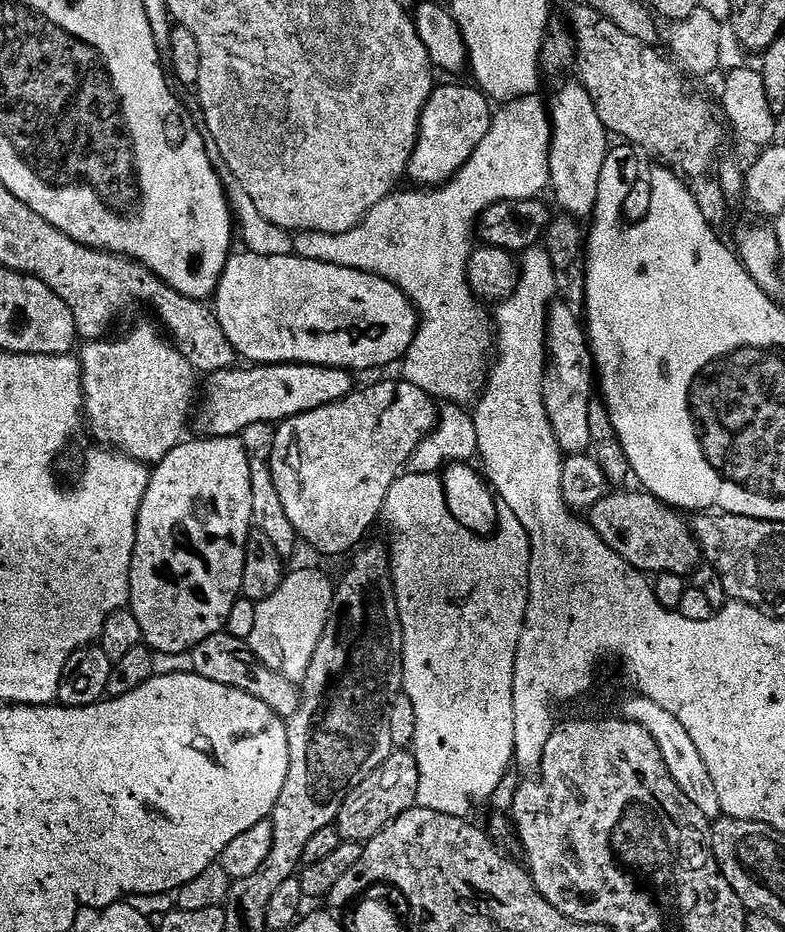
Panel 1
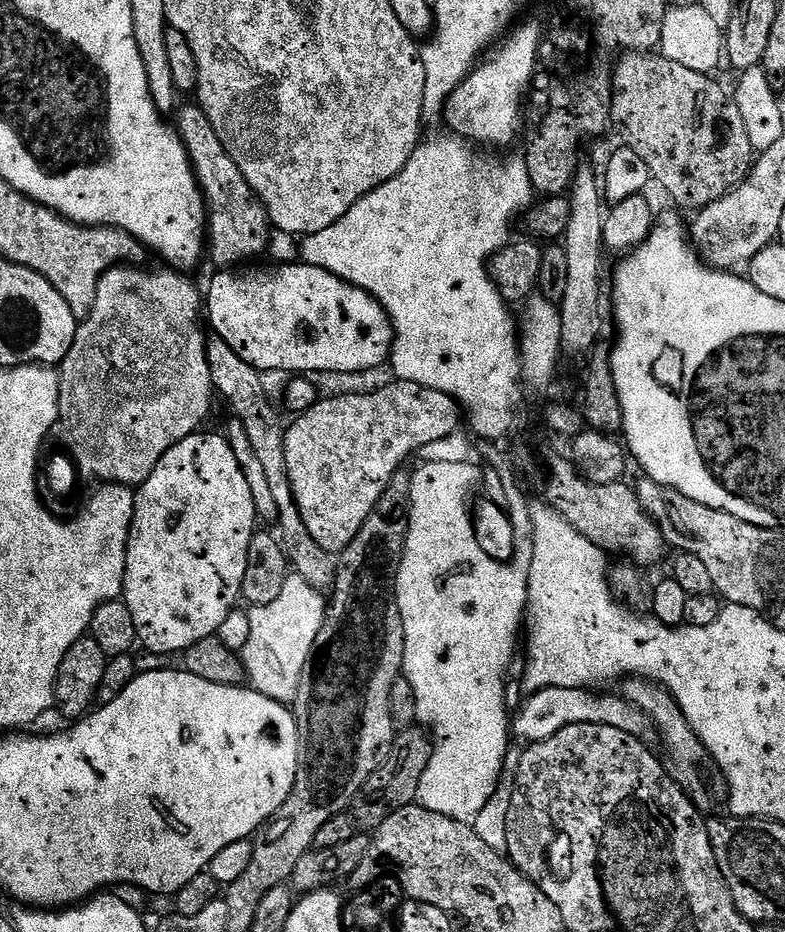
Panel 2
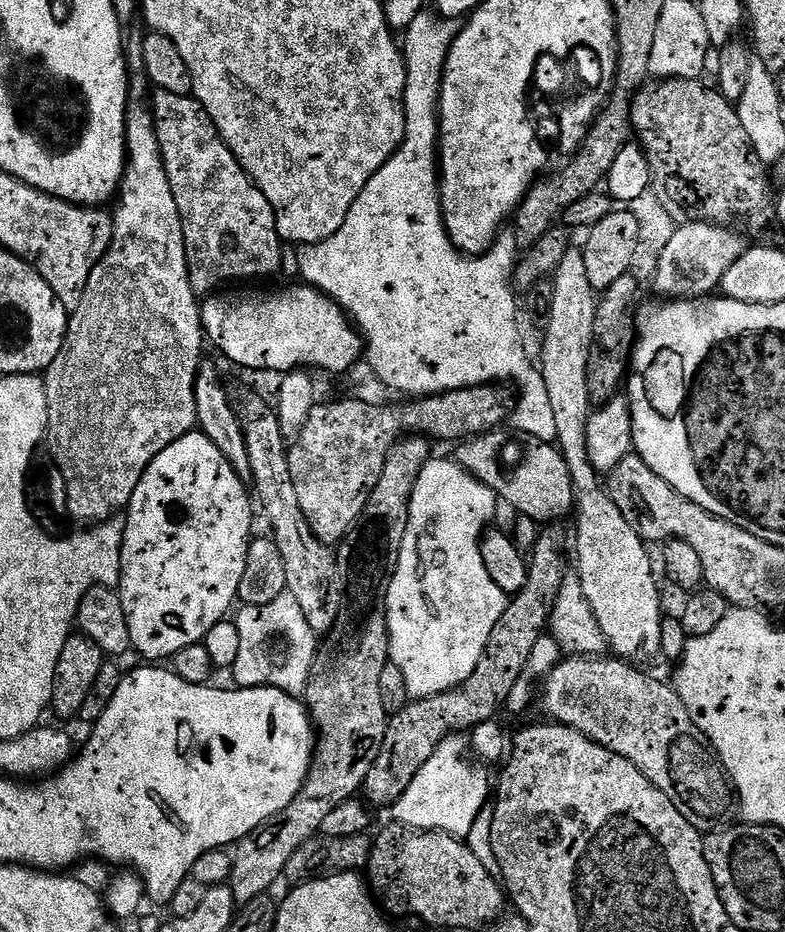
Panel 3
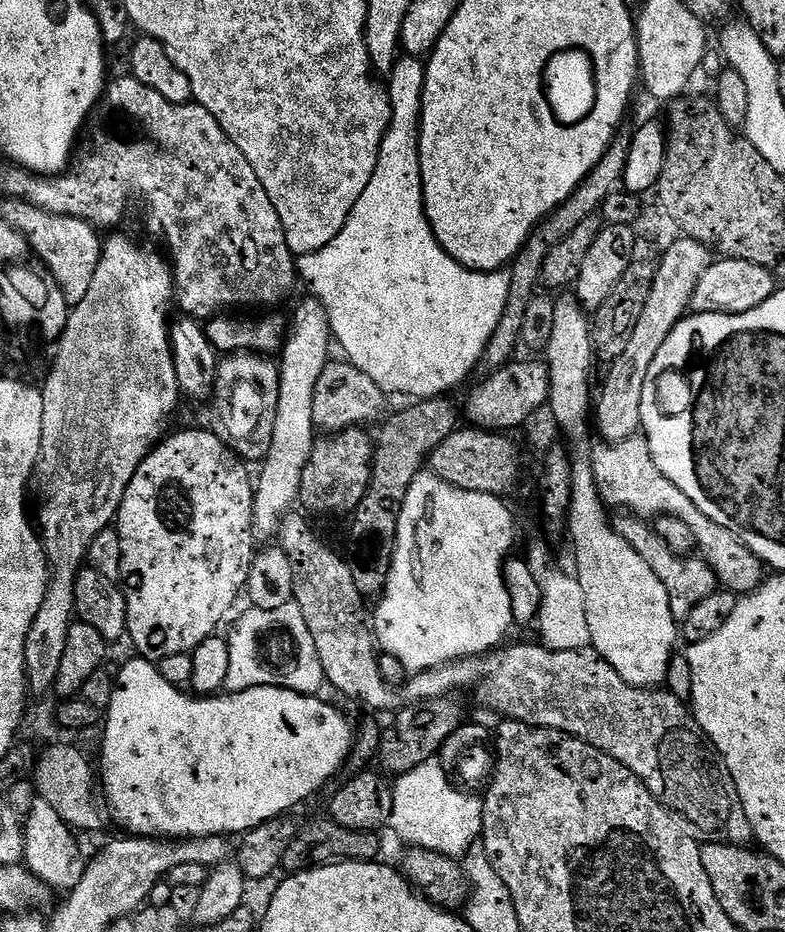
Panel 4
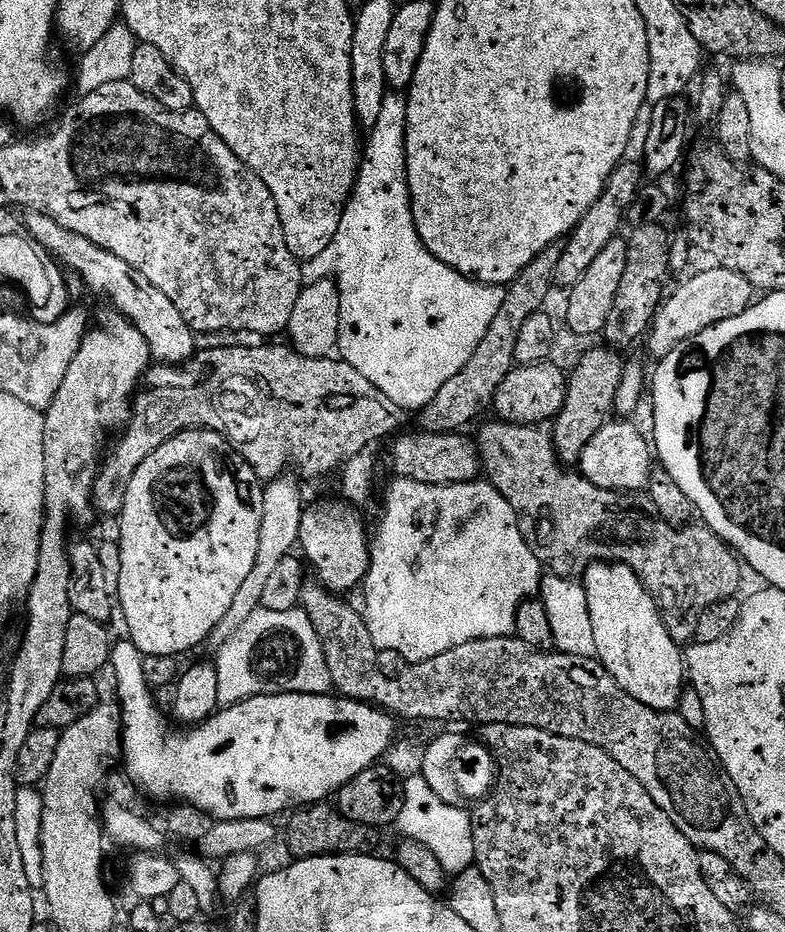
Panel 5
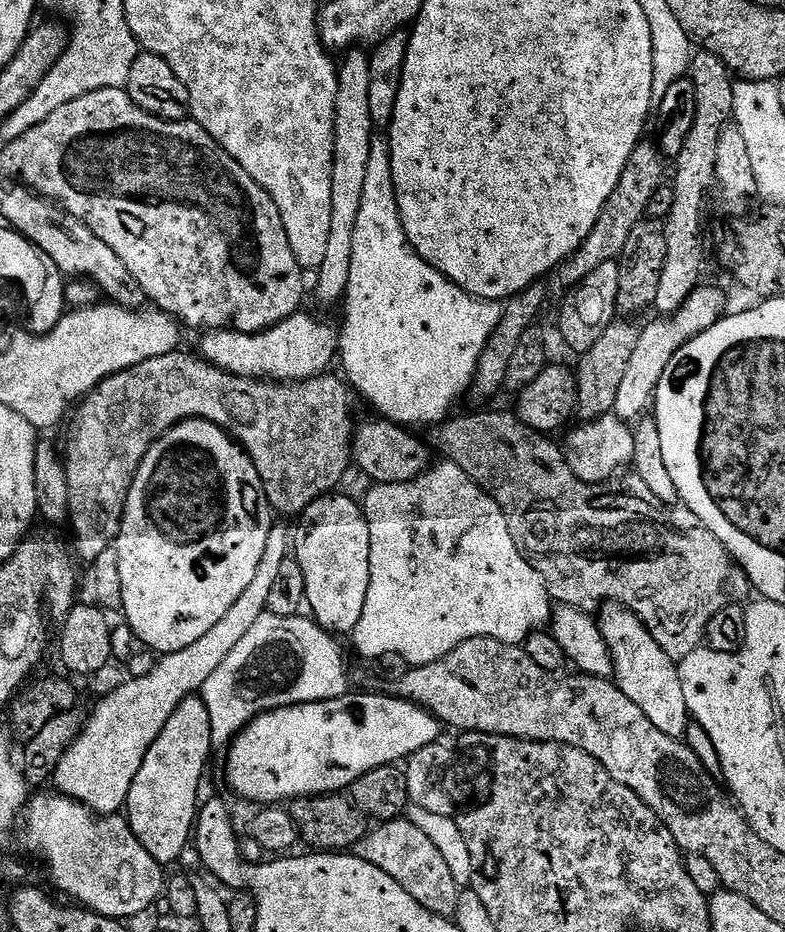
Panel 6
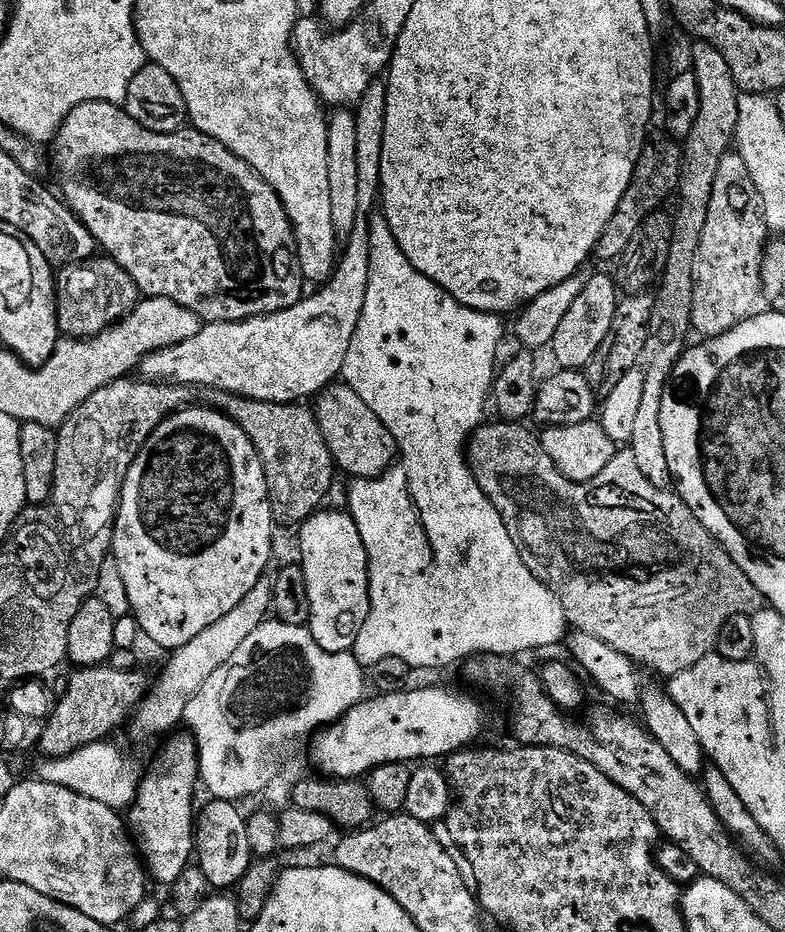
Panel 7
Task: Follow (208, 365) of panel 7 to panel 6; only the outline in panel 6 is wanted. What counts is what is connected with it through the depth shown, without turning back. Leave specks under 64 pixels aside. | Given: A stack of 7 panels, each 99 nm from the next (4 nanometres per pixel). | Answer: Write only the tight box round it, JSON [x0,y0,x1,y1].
[199,312,338,382]

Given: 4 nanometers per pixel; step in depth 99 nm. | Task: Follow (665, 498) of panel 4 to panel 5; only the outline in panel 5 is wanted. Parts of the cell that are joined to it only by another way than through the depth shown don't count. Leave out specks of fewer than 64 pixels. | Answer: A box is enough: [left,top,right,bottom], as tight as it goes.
[578,422,654,494]

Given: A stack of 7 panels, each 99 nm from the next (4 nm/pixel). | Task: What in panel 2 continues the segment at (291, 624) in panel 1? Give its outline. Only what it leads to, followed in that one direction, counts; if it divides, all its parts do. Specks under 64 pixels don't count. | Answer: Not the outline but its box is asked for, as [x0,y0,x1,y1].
[242,574,326,706]

